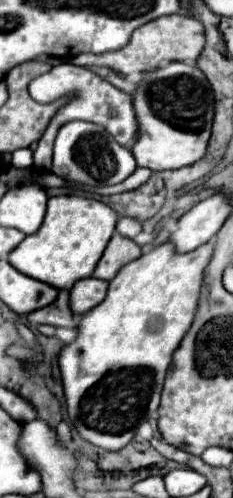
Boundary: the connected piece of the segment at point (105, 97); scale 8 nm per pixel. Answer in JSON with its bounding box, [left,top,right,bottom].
[28,64,136,171]

